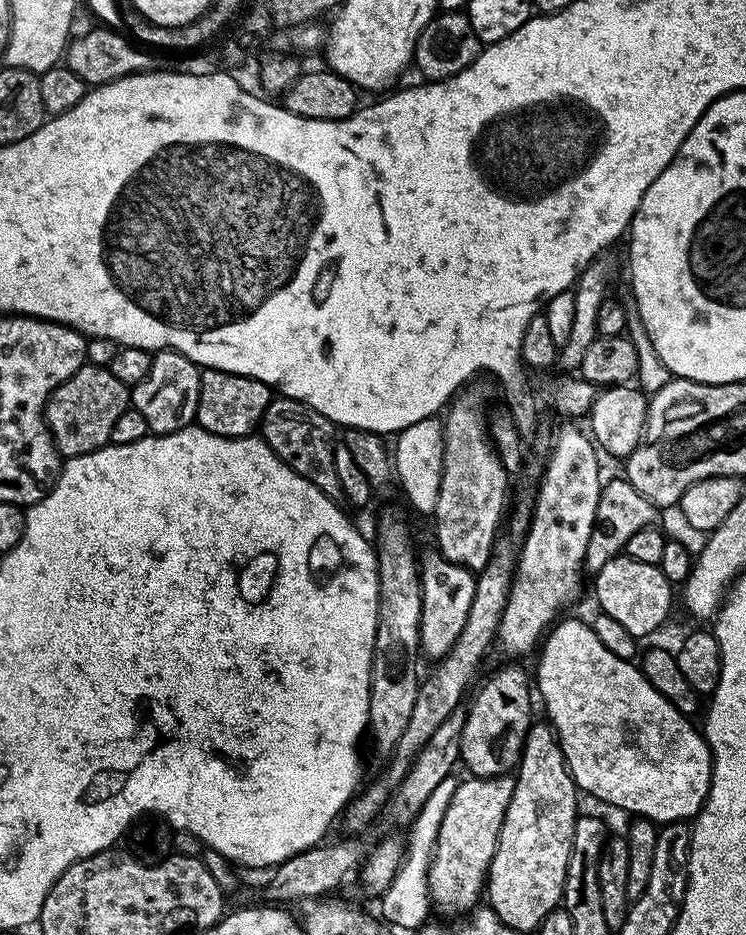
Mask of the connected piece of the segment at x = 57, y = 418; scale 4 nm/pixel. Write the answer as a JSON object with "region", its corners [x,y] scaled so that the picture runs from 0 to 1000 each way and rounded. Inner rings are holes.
{"region":[[[114,388],[83,413],[78,413],[64,424],[64,432],[59,435],[59,450],[64,452],[64,461],[70,463],[70,472],[82,489],[109,488],[117,483],[129,483],[147,472],[147,460],[153,460],[153,451],[174,435],[173,412],[158,409],[147,396],[133,394],[121,388]]]}

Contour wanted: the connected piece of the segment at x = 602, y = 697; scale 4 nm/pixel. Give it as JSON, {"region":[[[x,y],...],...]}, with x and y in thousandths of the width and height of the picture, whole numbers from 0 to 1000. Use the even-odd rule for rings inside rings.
{"region":[[[755,663],[728,683],[718,723],[716,719],[716,736],[723,752],[724,749],[729,752],[733,773],[745,784],[773,844],[820,864],[849,868],[849,874],[873,877],[885,883],[926,878],[944,863],[954,840],[954,803],[940,780],[934,775],[932,779],[924,767],[903,759],[903,755],[871,734],[849,707],[818,699],[818,695],[802,687],[792,666]]]}

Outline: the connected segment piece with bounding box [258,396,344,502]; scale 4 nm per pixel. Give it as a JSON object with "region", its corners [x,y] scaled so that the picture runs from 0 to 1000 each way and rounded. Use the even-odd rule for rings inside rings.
{"region":[[[387,424],[367,426],[357,434],[357,443],[351,443],[346,462],[374,492],[383,494],[383,498],[410,511],[410,516],[426,520],[426,524],[432,524],[437,533],[452,537],[461,535],[458,514],[453,512],[453,503],[448,503],[453,458],[444,449],[426,443],[421,434],[410,434]]]}

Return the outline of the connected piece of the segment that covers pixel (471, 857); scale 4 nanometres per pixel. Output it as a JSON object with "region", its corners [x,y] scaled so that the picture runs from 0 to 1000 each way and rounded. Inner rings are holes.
{"region":[[[686,828],[633,830],[626,833],[615,835],[598,863],[575,924],[574,954],[578,966],[583,974],[590,974],[595,980],[621,981],[645,966],[654,940],[654,927],[662,918],[668,892],[678,875],[678,862],[684,862],[692,840],[692,831]]]}

